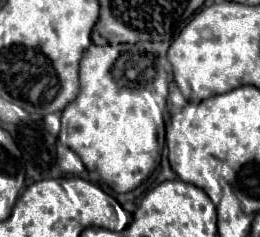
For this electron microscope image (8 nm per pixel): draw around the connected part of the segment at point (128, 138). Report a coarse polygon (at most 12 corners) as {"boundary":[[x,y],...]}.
{"boundary":[[92,44],[59,142],[114,192],[157,166],[154,54]]}

